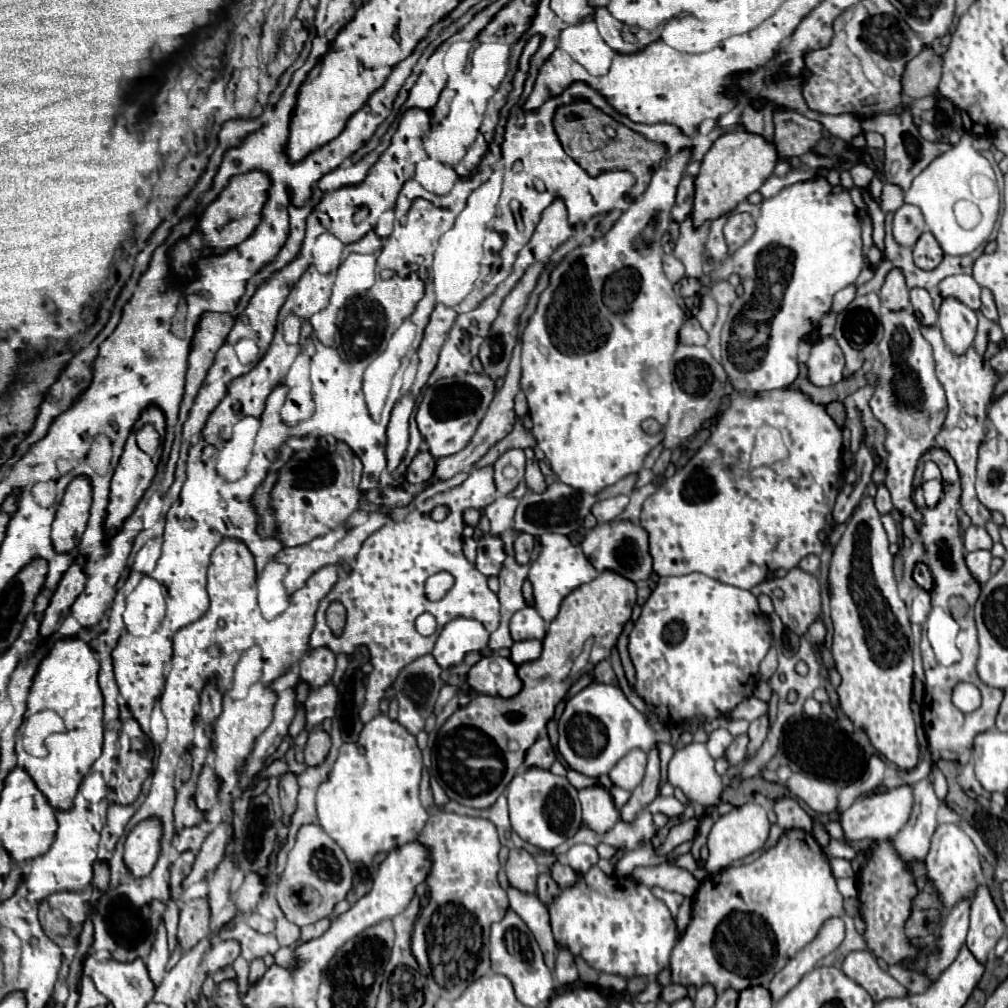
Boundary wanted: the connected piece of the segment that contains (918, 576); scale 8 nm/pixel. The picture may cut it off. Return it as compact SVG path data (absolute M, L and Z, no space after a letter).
M918 563L918 565L914 567L912 577L914 577L914 581L916 581L922 589L926 589L926 591L932 589L932 575L930 575L930 571L928 571L928 567L926 567L924 563Z

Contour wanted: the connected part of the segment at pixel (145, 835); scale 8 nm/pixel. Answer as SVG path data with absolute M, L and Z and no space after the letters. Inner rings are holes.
M148 819L138 823L126 837L124 861L134 877L146 877L160 853L160 821Z

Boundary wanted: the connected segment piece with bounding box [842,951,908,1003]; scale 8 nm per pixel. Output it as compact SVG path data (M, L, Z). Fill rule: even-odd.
M852 951L842 963L842 971L858 985L862 985L876 1003L890 997L908 995L904 985L900 985L892 975L880 969L876 957L870 951Z

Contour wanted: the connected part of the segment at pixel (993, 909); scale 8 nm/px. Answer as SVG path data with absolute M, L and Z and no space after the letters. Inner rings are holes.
M980 883L976 889L976 897L972 899L970 931L968 931L966 945L974 953L974 957L984 963L988 953L1004 935L1004 931L1006 931L1006 923L1002 921L998 907L994 905L994 899L988 887Z

